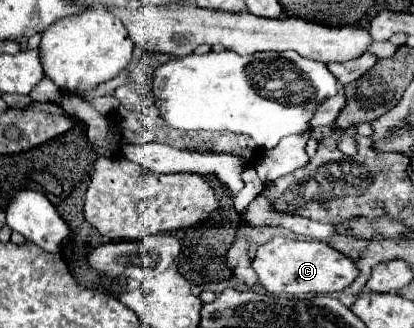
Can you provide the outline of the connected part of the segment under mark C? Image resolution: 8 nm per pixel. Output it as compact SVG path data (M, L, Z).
M275 237L269 243L257 249L257 255L251 263L259 283L269 293L335 293L345 289L357 277L357 267L343 253L319 241L295 241L287 237Z

